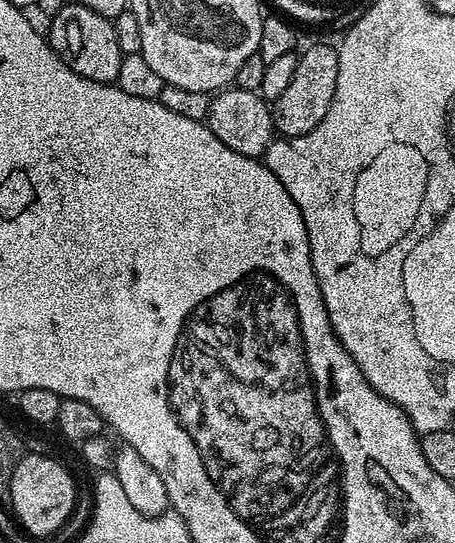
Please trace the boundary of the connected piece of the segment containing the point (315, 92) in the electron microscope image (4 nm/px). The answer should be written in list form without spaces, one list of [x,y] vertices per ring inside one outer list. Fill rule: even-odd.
[[[318,42],[303,53],[297,55],[298,63],[288,88],[280,93],[278,99],[272,102],[274,129],[281,137],[295,138],[310,134],[324,116],[328,116],[328,108],[332,105],[332,95],[336,93],[336,68],[338,67],[338,52],[333,45],[325,46]]]

